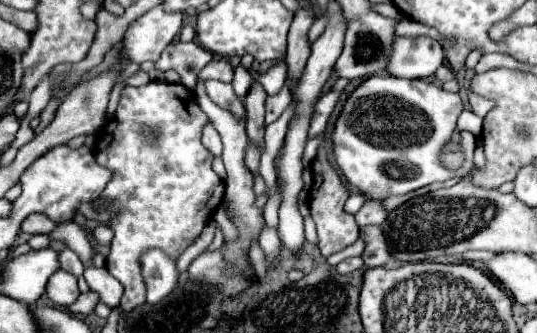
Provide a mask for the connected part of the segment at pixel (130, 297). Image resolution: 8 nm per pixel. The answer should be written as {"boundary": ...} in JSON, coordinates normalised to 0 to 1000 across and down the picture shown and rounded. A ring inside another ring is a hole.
{"boundary":[[[281,240],[277,252],[259,264],[248,264],[248,258],[229,264],[210,360],[188,384],[192,408],[184,408],[181,426],[184,432],[192,426],[192,438],[177,438],[173,456],[177,456],[177,480],[192,505],[203,505],[210,517],[210,535],[203,541],[192,577],[192,595],[207,601],[207,619],[196,637],[181,637],[173,631],[173,613],[158,607],[140,625],[140,643],[155,643],[158,655],[199,673],[214,703],[207,727],[207,763],[199,769],[199,811],[225,853],[233,853],[229,859],[233,883],[225,895],[229,937],[244,937],[251,919],[263,919],[270,907],[270,847],[259,799],[259,763],[266,763],[266,751],[296,745],[330,781],[371,715],[397,631],[415,601],[419,553],[397,517],[393,505],[397,462],[374,426],[374,396],[385,372],[389,372],[389,354],[371,324],[363,282],[356,270],[348,270],[341,252]],[[274,390],[289,393],[294,417],[276,420]]]}

